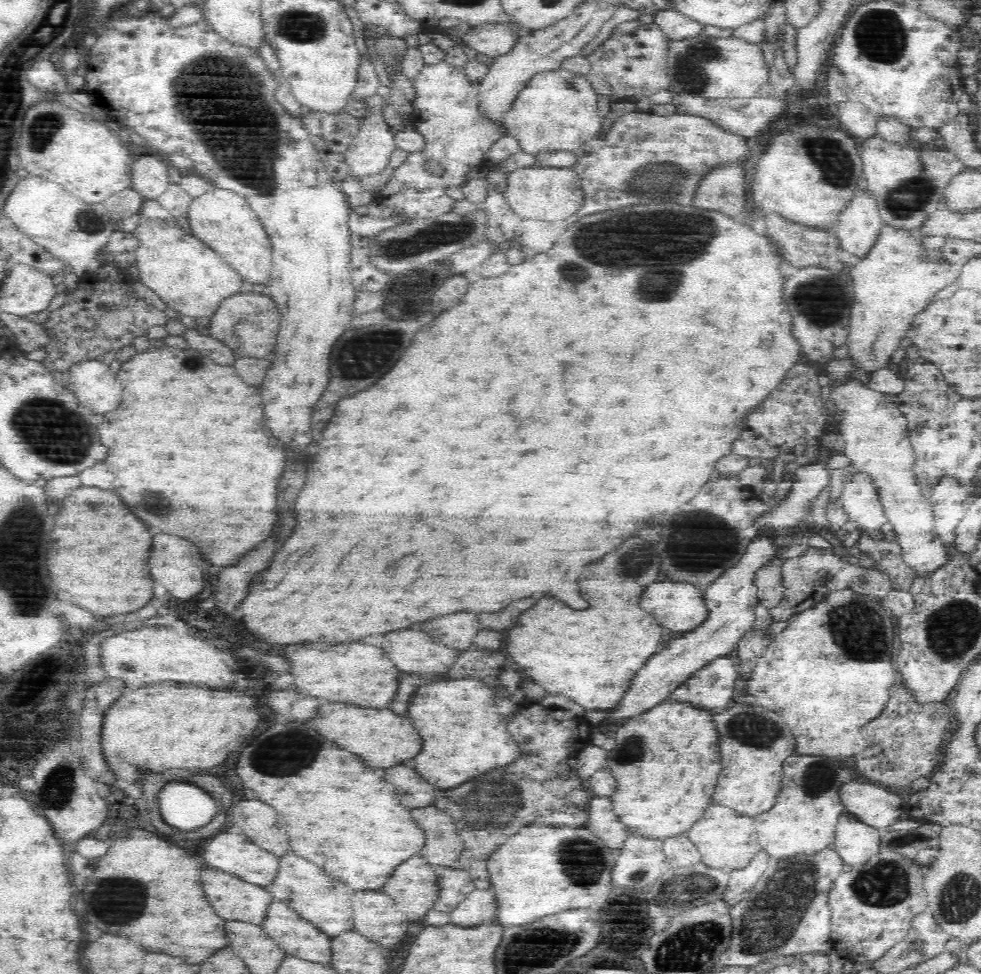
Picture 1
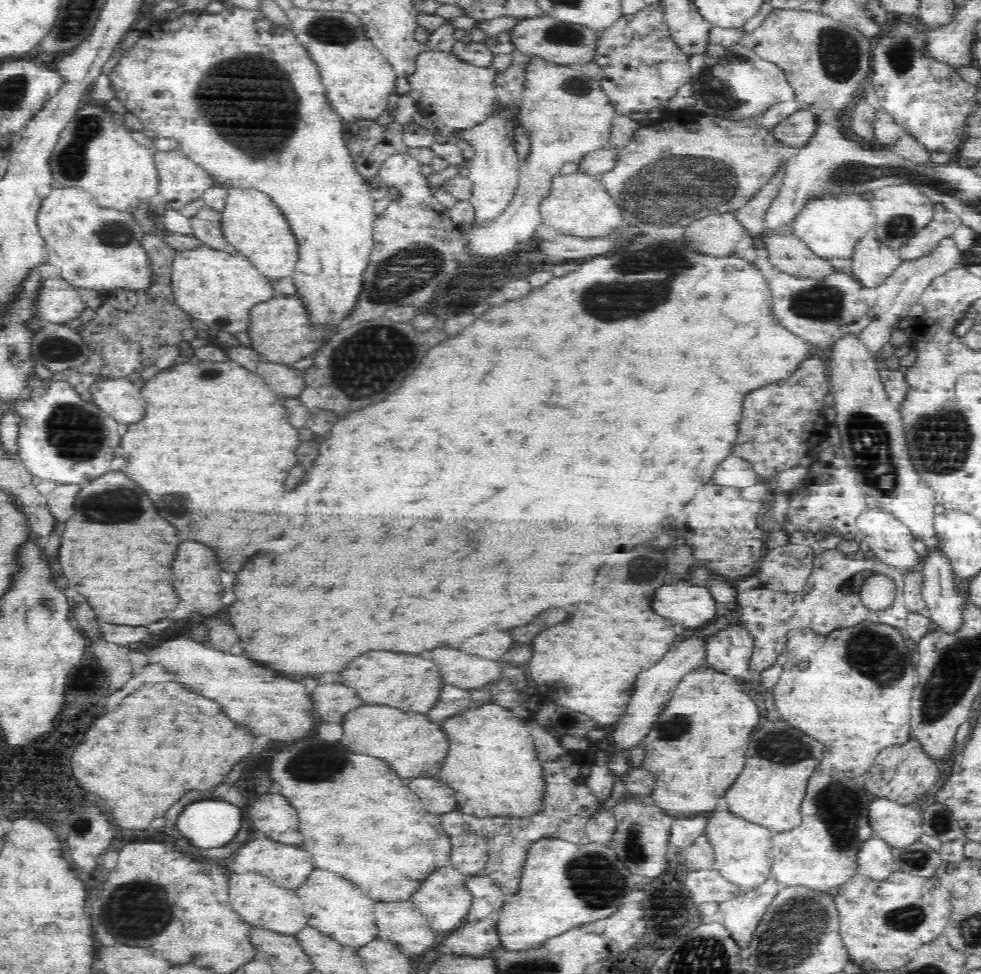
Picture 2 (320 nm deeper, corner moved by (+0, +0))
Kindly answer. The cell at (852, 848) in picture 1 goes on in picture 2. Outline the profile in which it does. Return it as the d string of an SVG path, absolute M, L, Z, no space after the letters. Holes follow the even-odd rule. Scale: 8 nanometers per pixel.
M866 837L855 852L856 872L871 880L886 880L898 866L891 851L891 846L880 837Z

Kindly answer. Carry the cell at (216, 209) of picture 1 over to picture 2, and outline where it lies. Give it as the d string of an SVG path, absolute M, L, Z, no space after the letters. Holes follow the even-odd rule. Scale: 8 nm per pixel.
M227 188L222 210L219 212L219 228L223 239L243 255L260 275L272 278L286 278L294 268L294 250L298 250L294 235L286 228L285 218L263 192L252 189Z

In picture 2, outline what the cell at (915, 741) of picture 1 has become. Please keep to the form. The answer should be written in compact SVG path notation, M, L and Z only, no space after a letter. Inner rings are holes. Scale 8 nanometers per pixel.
M910 736L910 740L904 744L894 744L894 746L886 746L884 750L880 750L869 773L863 775L864 786L876 797L892 799L903 806L919 805L922 795L943 781L935 762L925 752L920 742Z

